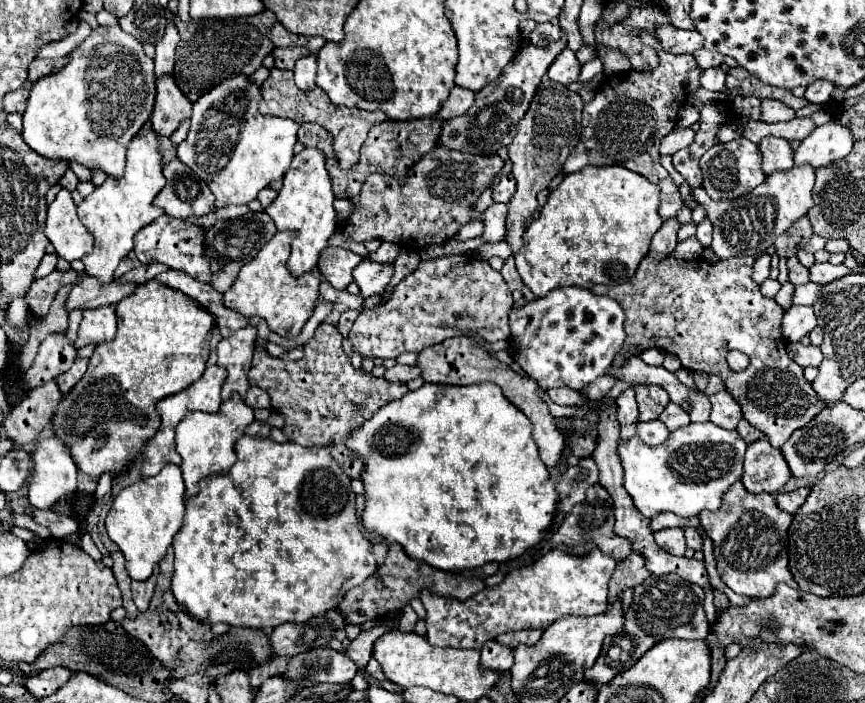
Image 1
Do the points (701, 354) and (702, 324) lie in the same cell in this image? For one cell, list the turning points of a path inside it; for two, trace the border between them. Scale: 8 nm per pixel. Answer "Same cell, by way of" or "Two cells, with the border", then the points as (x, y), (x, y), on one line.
Same cell, by way of (698, 340)

